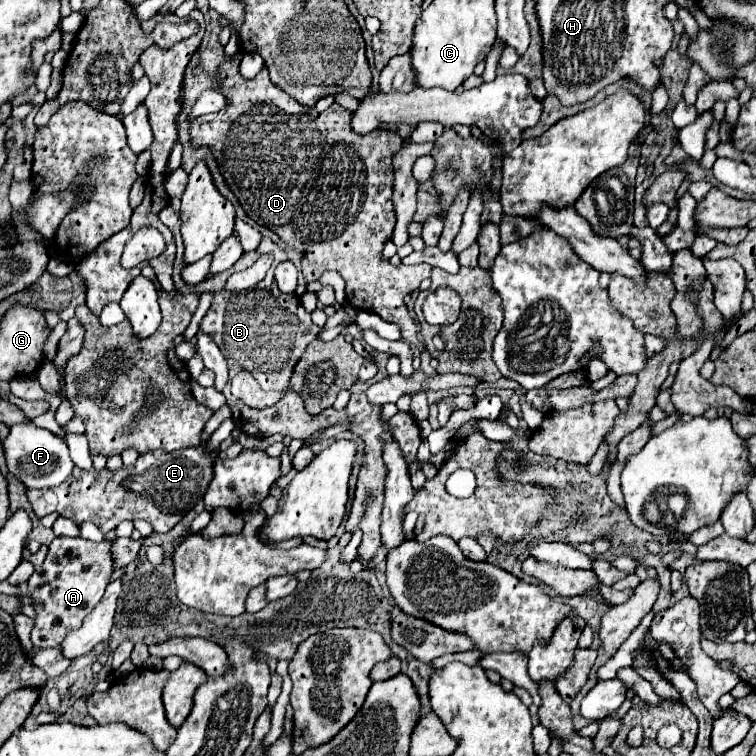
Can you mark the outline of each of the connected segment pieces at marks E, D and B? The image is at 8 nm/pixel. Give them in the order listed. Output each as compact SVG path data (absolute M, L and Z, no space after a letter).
M192 447L192 449L180 449L180 451L148 451L136 459L136 465L132 467L122 467L118 471L108 471L102 469L96 473L94 469L82 471L80 479L70 475L62 485L52 487L52 489L28 489L28 501L36 513L36 517L44 517L48 513L58 513L62 517L68 517L76 521L78 525L84 521L92 521L102 533L112 531L120 521L136 521L144 519L152 525L154 533L168 533L198 501L202 501L206 487L212 479L212 461L214 455L206 453L202 447Z
M236 53L218 67L214 79L226 97L226 107L190 123L192 147L210 147L226 185L232 189L252 221L272 229L280 241L306 241L298 245L306 283L320 279L324 271L338 271L346 281L346 301L350 307L358 311L372 311L384 321L396 323L406 343L418 343L416 323L402 299L430 277L432 267L426 263L394 267L390 261L382 259L384 243L390 241L396 223L392 205L392 155L402 147L402 139L384 129L368 135L356 135L350 129L352 113L348 109L342 109L338 103L330 105L322 113L314 107L302 107L270 81L266 67L254 79L244 79L238 69L240 59L242 55Z
M166 205L162 213L158 215L160 221L172 231L174 241L176 241L176 257L174 257L174 289L178 293L204 293L212 291L214 299L212 305L206 313L206 317L200 323L200 329L212 335L214 343L220 347L228 361L230 375L236 373L236 369L254 369L252 375L260 383L262 389L286 389L294 371L294 365L298 363L298 357L304 353L308 343L316 337L320 327L316 327L310 319L310 313L304 311L300 305L300 299L296 295L284 295L274 281L274 271L270 269L264 281L258 283L256 289L250 291L240 291L240 293L230 293L226 291L226 275L216 275L212 279L202 281L196 287L184 285L180 271L184 267L184 247L182 247L182 237L180 237L180 219L176 211Z

